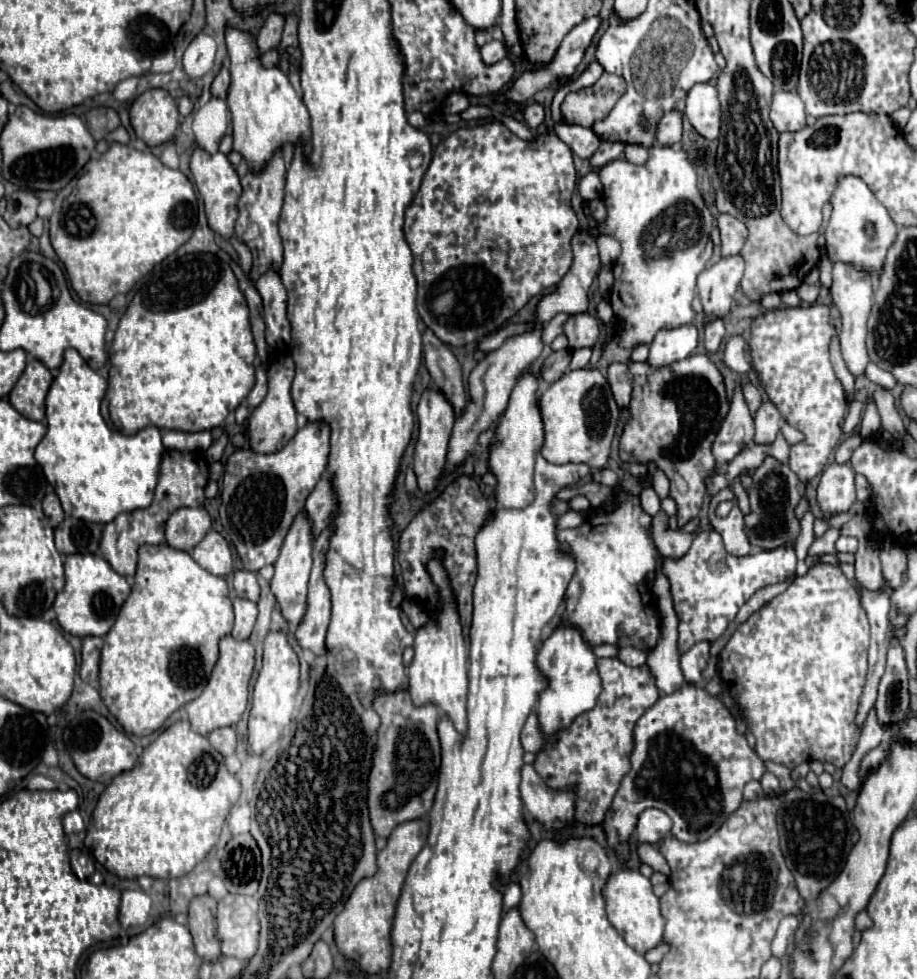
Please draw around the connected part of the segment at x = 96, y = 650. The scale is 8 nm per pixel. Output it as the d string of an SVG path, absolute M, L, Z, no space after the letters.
M85 636L81 646L81 670L79 676L85 682L95 682L99 676L99 656L101 656L103 638L101 636Z

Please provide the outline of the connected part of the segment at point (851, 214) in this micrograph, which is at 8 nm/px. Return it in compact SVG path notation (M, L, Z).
M843 178L833 192L831 198L833 204L833 214L827 224L827 256L833 262L843 262L849 264L861 272L881 276L883 264L887 258L889 248L897 240L897 226L891 220L887 208L873 196L873 192L861 182L861 178Z

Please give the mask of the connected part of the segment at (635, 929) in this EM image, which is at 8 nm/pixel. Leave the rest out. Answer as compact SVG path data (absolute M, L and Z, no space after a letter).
M621 868L609 874L603 886L603 898L605 898L607 918L611 920L615 930L623 936L623 940L629 946L633 946L639 954L645 954L647 950L655 948L661 942L665 920L661 918L659 912L659 898L653 894L649 878L645 878L639 870Z

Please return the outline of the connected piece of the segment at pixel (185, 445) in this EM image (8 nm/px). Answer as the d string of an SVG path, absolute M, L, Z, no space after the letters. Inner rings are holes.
M165 430L163 434L163 446L175 448L181 452L193 452L193 450L207 450L213 444L211 432L177 432L177 430Z

